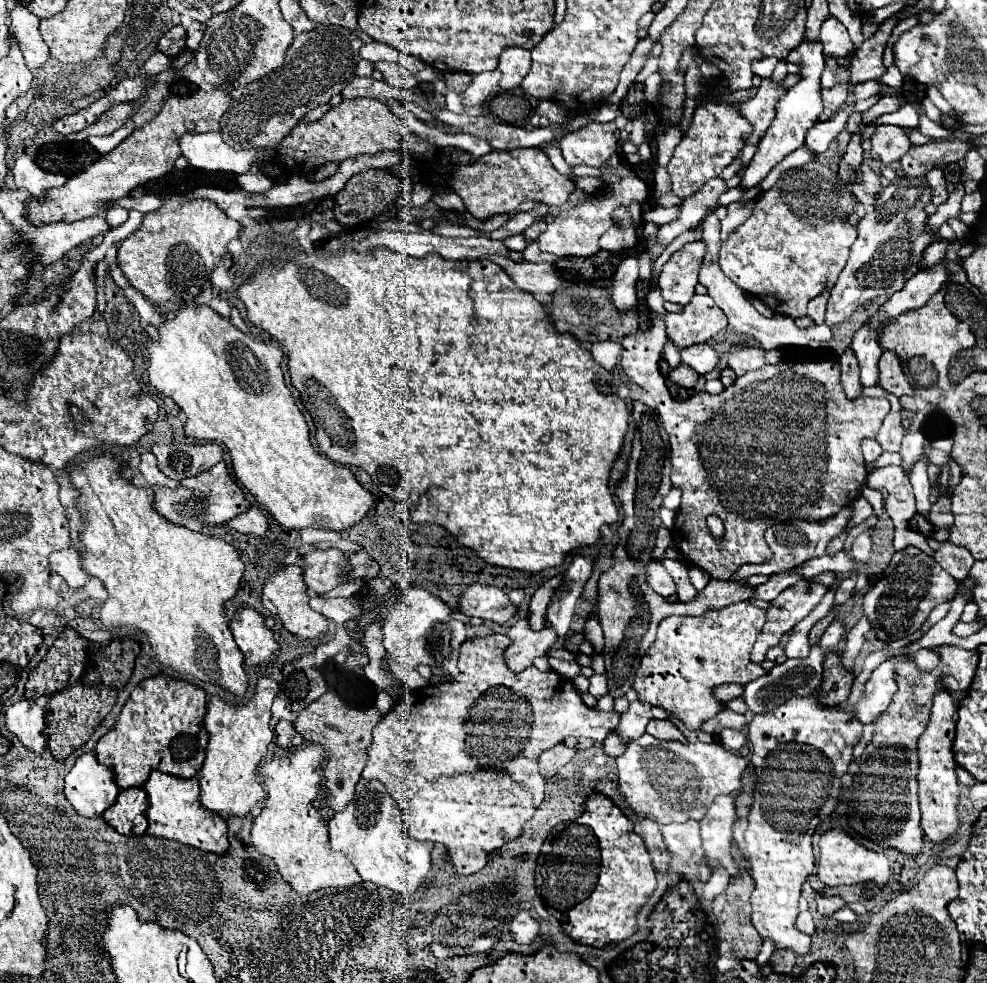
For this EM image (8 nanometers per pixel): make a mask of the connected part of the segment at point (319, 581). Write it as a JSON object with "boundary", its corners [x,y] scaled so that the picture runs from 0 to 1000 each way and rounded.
{"boundary":[[[317,558],[307,565],[307,587],[311,597],[327,605],[343,595],[345,585],[354,585],[354,567],[343,558]]]}

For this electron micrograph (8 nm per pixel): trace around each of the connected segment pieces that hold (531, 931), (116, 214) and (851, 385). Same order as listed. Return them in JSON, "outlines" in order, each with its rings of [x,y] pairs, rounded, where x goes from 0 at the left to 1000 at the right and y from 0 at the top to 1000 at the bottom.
{"outlines":[[[[526,925],[524,931],[520,935],[516,935],[516,943],[518,943],[518,951],[524,959],[538,959],[546,949],[544,935],[532,925]]],[[[114,211],[114,213],[110,213],[110,215],[108,215],[106,223],[110,225],[112,233],[117,233],[117,231],[121,231],[121,229],[125,229],[125,227],[129,225],[129,213],[123,213],[123,211]]],[[[858,355],[852,365],[852,392],[856,396],[856,402],[860,402],[860,406],[864,404],[870,404],[872,402],[872,388],[870,388],[870,369],[868,369],[868,363],[864,361],[862,355]]]]}

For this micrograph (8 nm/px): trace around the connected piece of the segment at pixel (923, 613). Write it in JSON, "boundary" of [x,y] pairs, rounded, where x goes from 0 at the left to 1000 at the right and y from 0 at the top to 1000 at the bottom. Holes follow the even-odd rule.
{"boundary":[[[927,556],[907,561],[901,577],[891,585],[887,595],[874,607],[874,622],[893,652],[919,650],[933,640],[945,617],[966,609],[970,591],[955,581],[947,569]],[[939,601],[939,603],[937,603]]]}

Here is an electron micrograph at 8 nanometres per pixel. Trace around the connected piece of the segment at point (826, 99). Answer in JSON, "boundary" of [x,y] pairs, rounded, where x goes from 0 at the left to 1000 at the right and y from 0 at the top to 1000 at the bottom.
{"boundary":[[[846,86],[842,91],[832,91],[832,97],[834,97],[834,115],[832,115],[832,123],[838,123],[854,105],[858,105],[858,99],[860,99],[860,93],[858,93],[858,86]]]}

